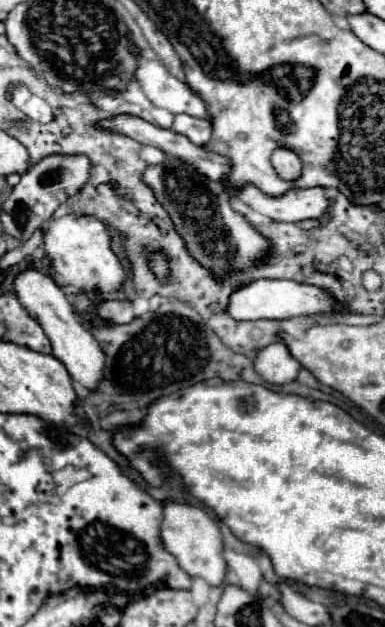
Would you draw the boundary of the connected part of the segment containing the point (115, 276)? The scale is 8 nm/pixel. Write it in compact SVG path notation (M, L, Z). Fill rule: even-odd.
M62 215L50 221L44 235L44 253L52 259L50 275L58 285L76 285L82 293L88 291L114 291L124 281L124 271L110 249L106 227L94 217Z

